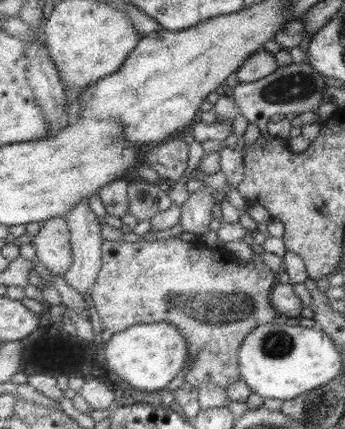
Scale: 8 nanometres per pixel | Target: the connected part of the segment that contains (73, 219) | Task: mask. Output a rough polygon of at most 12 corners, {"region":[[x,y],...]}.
{"region":[[88,203],[65,215],[73,264],[64,278],[91,293],[102,265],[102,226]]}

